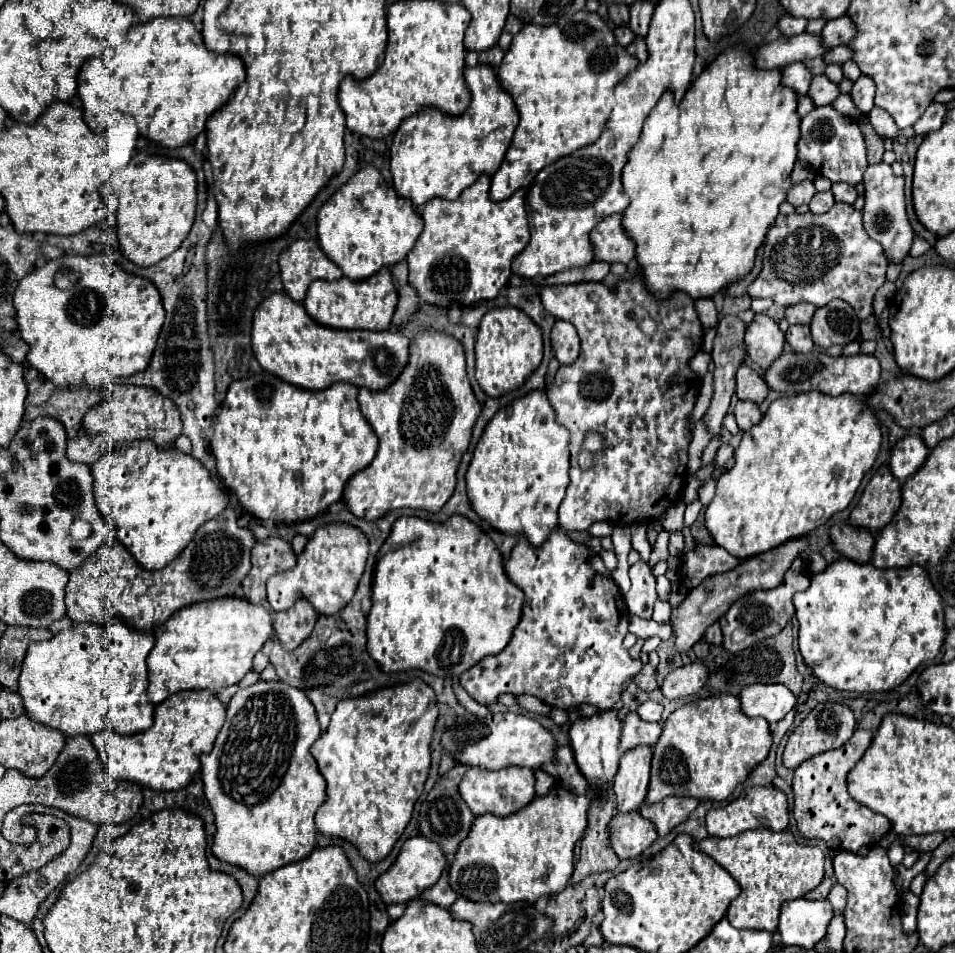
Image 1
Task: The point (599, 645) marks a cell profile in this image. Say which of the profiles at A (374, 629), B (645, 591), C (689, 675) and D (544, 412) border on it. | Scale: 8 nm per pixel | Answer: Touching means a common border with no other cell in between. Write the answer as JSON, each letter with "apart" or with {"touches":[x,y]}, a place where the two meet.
{"A":{"touches":[515,626]},"B":{"touches":[626,606]},"C":"apart","D":{"touches":[541,544]}}

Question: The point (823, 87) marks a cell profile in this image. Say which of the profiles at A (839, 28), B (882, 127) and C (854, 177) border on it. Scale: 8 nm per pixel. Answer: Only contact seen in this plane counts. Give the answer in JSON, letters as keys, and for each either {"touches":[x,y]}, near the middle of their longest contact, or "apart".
{"A":"apart","B":"apart","C":{"touches":[822,105]}}

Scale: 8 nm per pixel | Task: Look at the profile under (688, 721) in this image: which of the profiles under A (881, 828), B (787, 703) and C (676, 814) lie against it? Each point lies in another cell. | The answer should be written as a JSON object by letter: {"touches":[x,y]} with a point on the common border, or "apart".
{"A":"apart","B":{"touches":[750,715]},"C":{"touches":[673,796]}}

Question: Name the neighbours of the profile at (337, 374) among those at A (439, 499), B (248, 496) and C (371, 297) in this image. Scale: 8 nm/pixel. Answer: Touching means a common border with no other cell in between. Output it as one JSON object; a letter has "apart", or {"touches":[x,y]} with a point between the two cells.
{"A":{"touches":[397,376]},"B":{"touches":[309,389]},"C":{"touches":[341,328]}}

